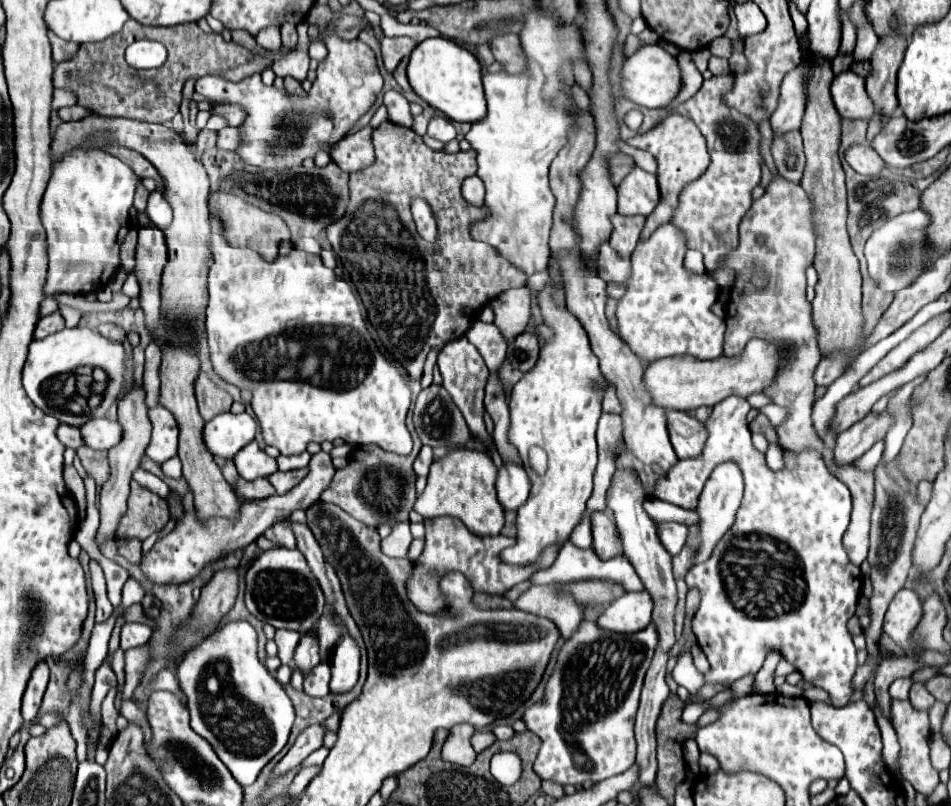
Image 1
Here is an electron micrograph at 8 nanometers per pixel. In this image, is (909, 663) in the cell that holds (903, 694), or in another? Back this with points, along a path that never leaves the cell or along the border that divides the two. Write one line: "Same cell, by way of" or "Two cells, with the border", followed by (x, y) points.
Two cells, with the border (892, 699), (888, 691), (889, 686), (891, 686), (891, 684), (895, 680), (897, 680), (897, 678), (911, 677)

